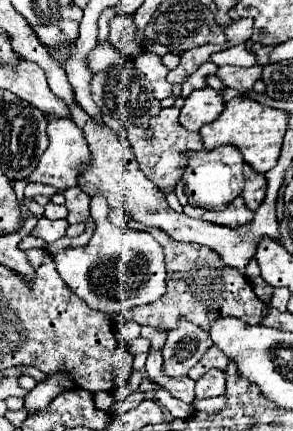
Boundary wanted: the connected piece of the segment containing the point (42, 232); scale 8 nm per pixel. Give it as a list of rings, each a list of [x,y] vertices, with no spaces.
[[[40,219],[36,223],[36,227],[32,229],[32,235],[34,237],[42,237],[46,243],[54,243],[58,241],[60,237],[66,235],[66,229],[68,229],[68,221],[66,219],[58,219],[58,221],[50,221],[50,219]]]

